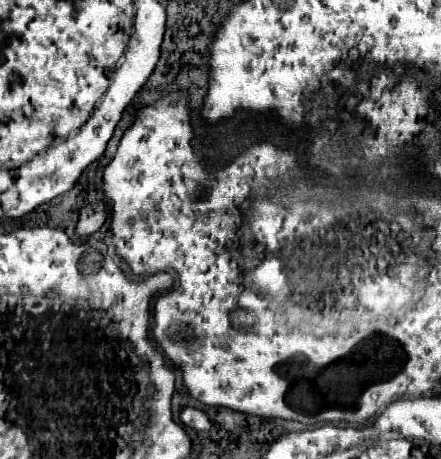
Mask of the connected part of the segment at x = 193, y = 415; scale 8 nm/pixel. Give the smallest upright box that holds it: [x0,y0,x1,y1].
[181,407,211,431]

